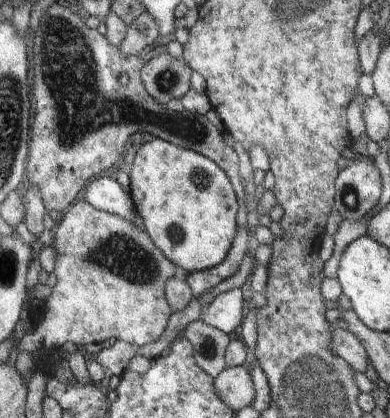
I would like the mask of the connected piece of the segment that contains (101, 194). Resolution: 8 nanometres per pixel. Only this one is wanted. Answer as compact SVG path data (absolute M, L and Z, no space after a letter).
M103 176L93 179L81 197L90 202L93 208L115 214L134 224L136 210L131 193L123 190L123 186L116 180Z

